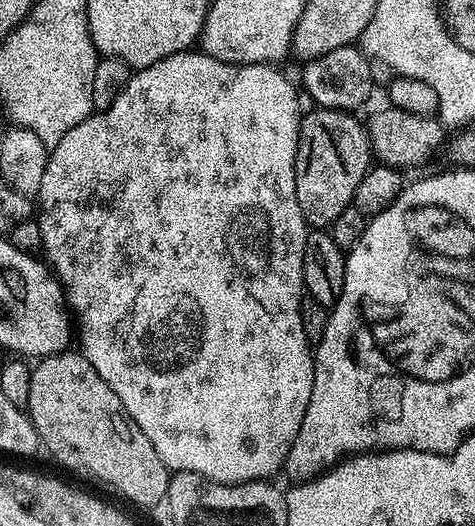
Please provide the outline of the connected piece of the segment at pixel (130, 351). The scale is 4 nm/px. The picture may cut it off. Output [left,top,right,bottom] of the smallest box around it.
[36,50,316,484]

